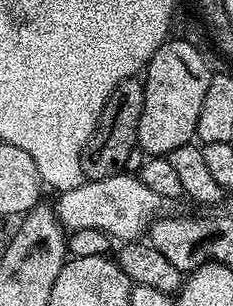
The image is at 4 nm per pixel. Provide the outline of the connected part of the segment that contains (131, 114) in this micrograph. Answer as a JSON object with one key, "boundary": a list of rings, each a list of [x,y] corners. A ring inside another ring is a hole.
{"boundary":[[[137,77],[119,81],[119,85],[111,89],[111,97],[107,97],[107,105],[103,105],[99,121],[81,154],[81,168],[86,180],[102,179],[118,174],[124,168],[121,166],[132,157],[137,147],[139,117],[143,113],[144,96],[144,82]]]}

